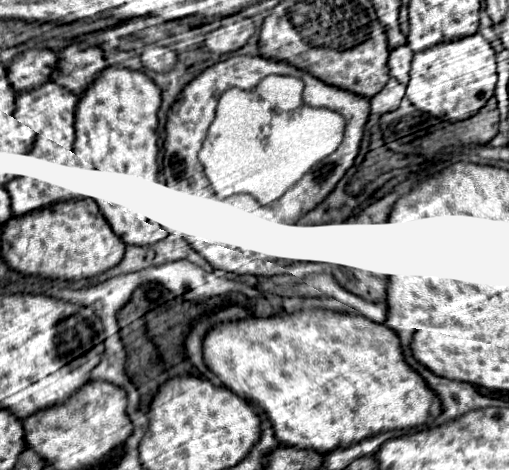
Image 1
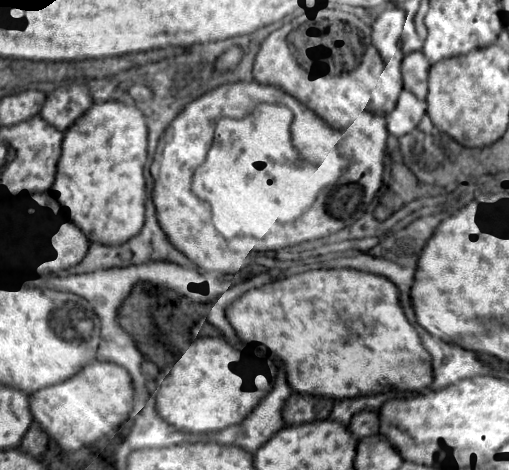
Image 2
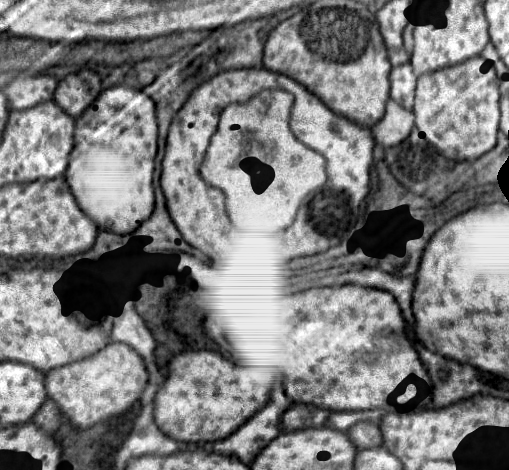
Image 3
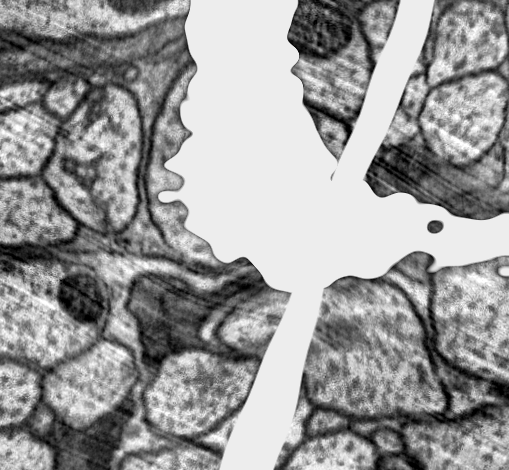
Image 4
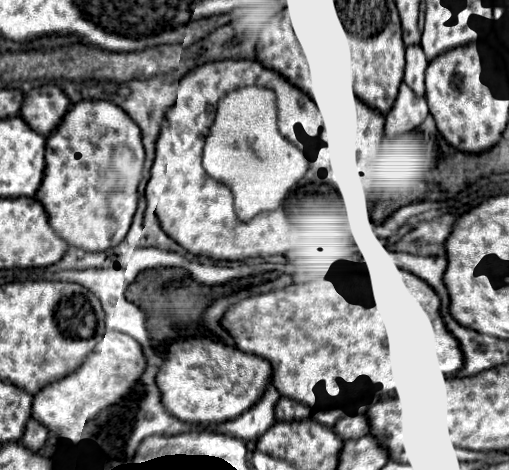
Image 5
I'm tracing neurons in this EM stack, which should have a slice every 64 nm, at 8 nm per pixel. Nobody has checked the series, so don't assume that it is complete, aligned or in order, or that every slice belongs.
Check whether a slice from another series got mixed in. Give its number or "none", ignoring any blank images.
none

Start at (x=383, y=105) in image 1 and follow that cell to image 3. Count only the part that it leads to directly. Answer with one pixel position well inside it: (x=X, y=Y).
(x=396, y=126)

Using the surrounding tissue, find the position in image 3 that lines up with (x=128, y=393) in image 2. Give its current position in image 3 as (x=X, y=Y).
(x=135, y=378)

